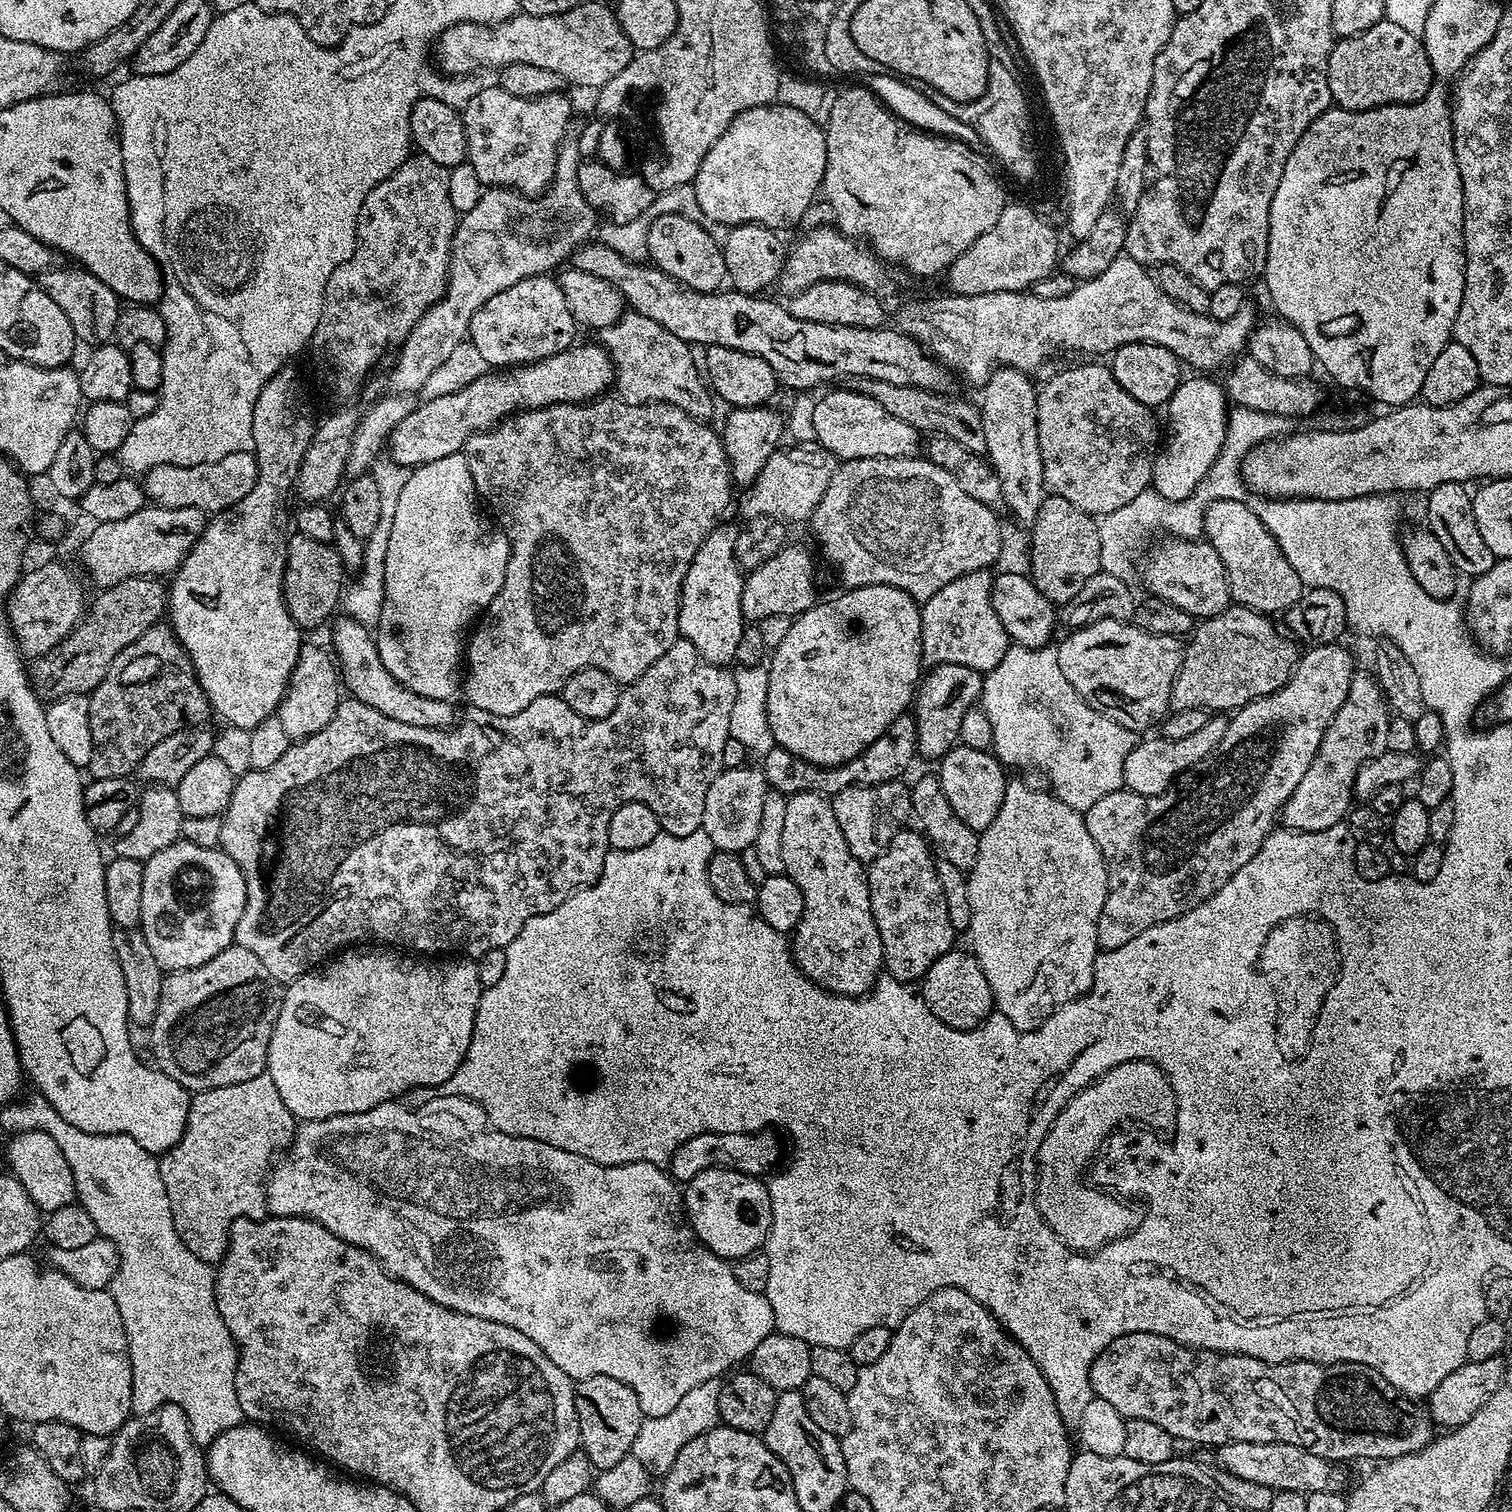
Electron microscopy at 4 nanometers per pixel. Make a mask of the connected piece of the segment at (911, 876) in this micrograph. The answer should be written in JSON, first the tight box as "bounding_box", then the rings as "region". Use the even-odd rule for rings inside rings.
{"bounding_box":[866,830,958,984],"region":[[[905,830],[894,834],[890,846],[886,846],[883,854],[866,868],[870,906],[874,914],[874,922],[878,926],[878,934],[882,938],[884,968],[887,975],[898,978],[904,984],[923,981],[932,963],[938,958],[942,958],[942,954],[953,951],[952,939],[957,939],[958,936],[950,922],[950,914],[946,914],[942,886],[938,886],[936,862],[937,857],[927,839],[919,831]]]}

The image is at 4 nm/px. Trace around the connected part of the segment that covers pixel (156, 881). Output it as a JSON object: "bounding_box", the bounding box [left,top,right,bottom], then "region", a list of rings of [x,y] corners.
{"bounding_box":[139,838,246,973],"region":[[[181,838],[177,840],[176,843],[166,846],[166,850],[158,850],[158,854],[154,854],[154,858],[143,861],[143,866],[142,918],[140,919],[139,930],[146,938],[150,950],[158,962],[158,966],[163,968],[165,973],[197,968],[198,966],[202,966],[202,962],[210,962],[210,958],[214,958],[214,954],[218,954],[222,950],[233,947],[236,938],[238,918],[242,918],[242,910],[246,906],[246,878],[242,874],[242,870],[238,870],[234,858],[227,856],[220,848],[203,848],[202,846],[194,846],[194,842],[186,842]]]}

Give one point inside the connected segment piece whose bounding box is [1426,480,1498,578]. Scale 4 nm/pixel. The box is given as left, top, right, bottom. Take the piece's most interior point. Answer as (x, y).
(1450, 511)

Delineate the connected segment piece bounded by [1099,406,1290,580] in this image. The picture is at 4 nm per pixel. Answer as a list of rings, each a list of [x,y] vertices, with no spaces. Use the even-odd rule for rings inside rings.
[[[1239,406],[1233,407],[1228,414],[1228,429],[1226,430],[1226,438],[1216,461],[1210,466],[1208,473],[1202,478],[1200,485],[1194,490],[1194,494],[1190,494],[1190,498],[1185,500],[1163,500],[1157,492],[1147,490],[1138,494],[1132,502],[1127,502],[1126,506],[1122,506],[1120,510],[1114,510],[1113,513],[1106,513],[1099,521],[1100,525],[1100,541],[1102,542],[1102,558],[1100,559],[1100,567],[1105,572],[1114,574],[1118,578],[1128,580],[1131,577],[1132,567],[1136,564],[1136,555],[1140,551],[1143,553],[1149,547],[1148,535],[1151,532],[1168,532],[1169,537],[1183,538],[1185,540],[1194,540],[1204,535],[1204,512],[1210,507],[1214,500],[1244,500],[1246,494],[1246,485],[1244,477],[1240,474],[1240,464],[1244,461],[1244,456],[1251,448],[1264,443],[1265,440],[1274,440],[1281,436],[1287,436],[1290,432],[1289,417],[1287,416],[1267,416],[1258,410],[1250,410]]]

